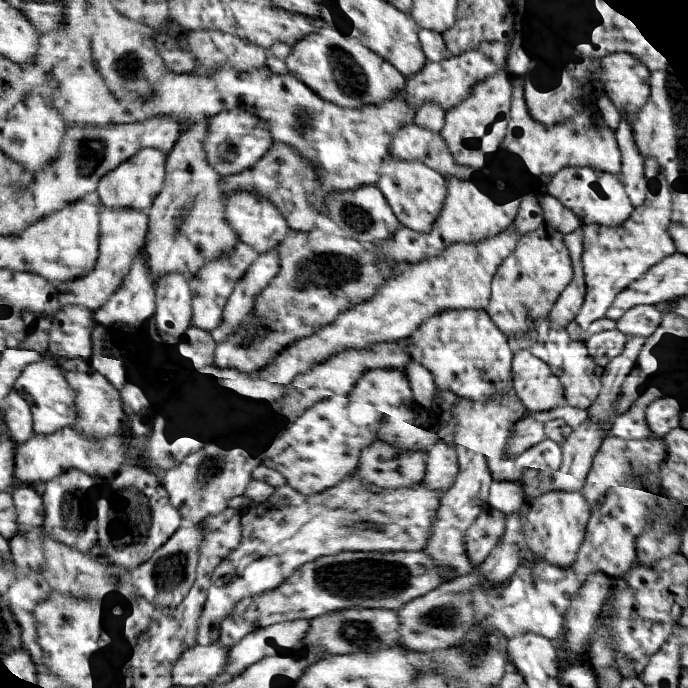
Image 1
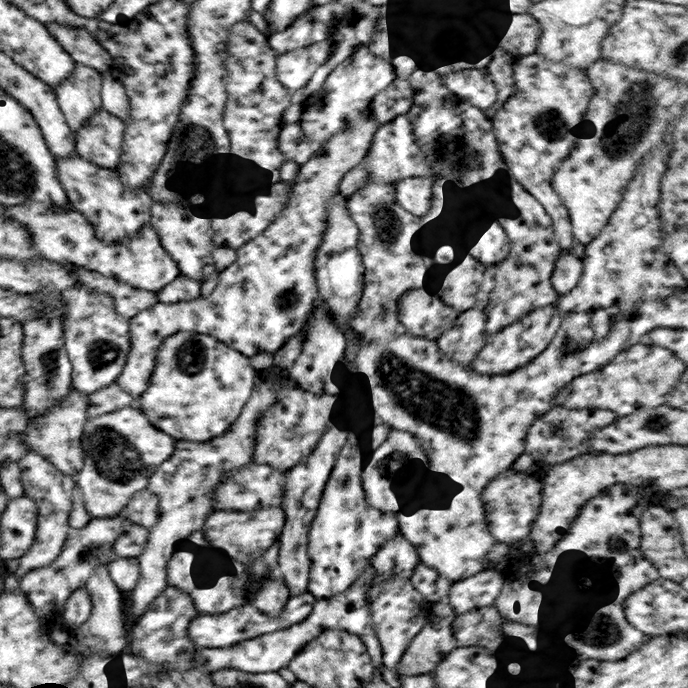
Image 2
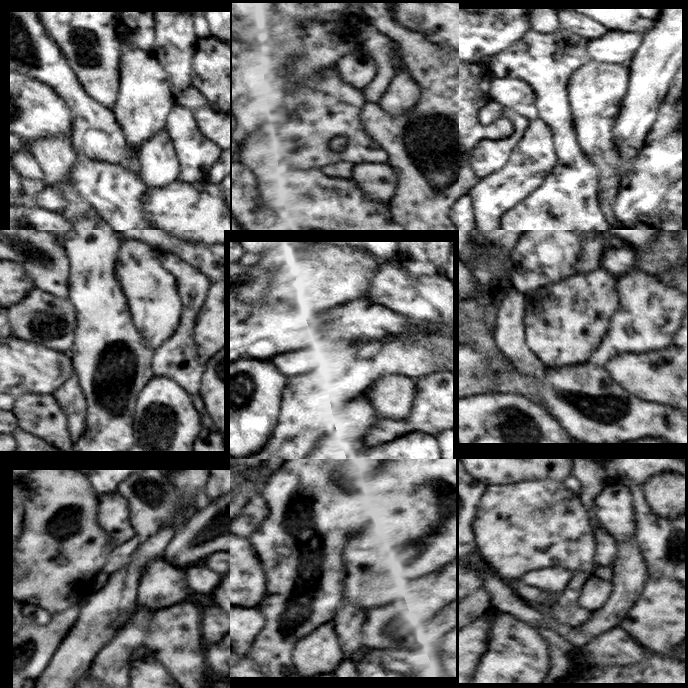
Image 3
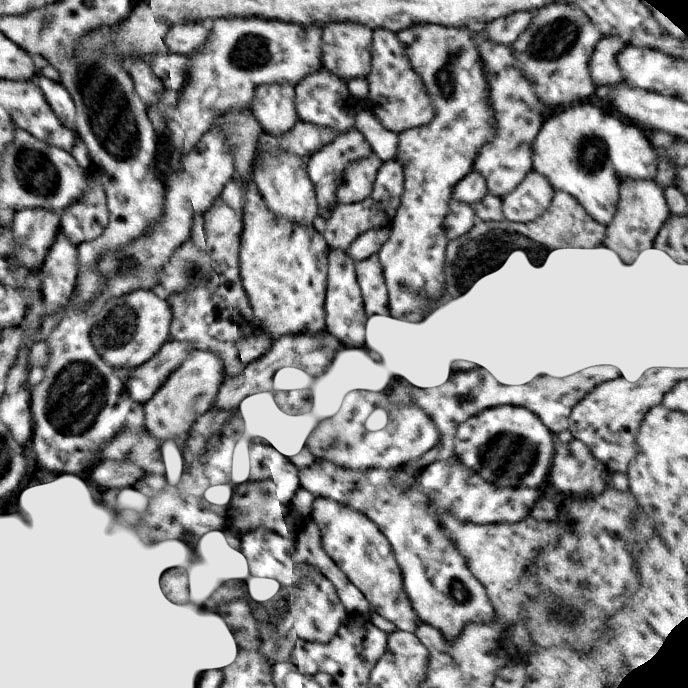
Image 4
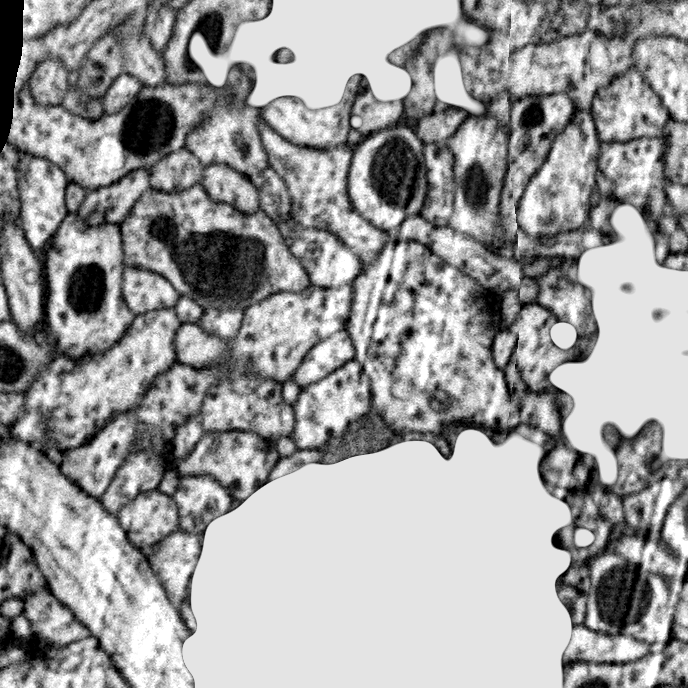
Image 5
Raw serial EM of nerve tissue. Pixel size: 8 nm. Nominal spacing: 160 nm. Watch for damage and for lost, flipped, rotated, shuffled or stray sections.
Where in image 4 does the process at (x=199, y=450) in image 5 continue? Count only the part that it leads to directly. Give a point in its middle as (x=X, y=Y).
(x=325, y=169)

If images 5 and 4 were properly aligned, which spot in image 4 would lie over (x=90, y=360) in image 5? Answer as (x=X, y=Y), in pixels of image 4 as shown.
(x=519, y=113)

